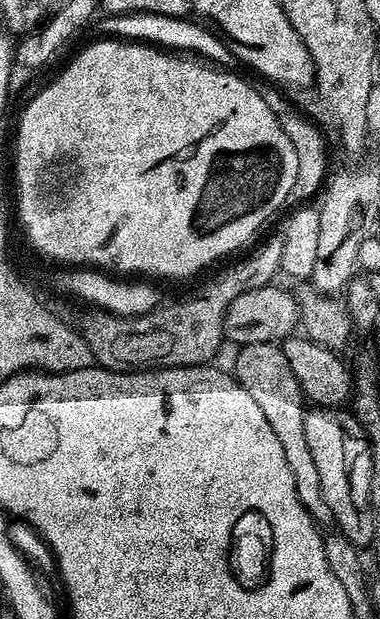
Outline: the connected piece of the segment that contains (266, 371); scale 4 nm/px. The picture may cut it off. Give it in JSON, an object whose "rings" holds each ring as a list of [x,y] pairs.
{"rings":[[[275,342],[245,344],[236,352],[239,353],[235,356],[235,368],[233,367],[235,381],[252,396],[257,406],[261,406],[261,414],[265,414],[265,419],[269,421],[269,427],[285,453],[285,463],[289,470],[293,470],[293,486],[297,486],[297,498],[301,498],[301,506],[305,506],[316,525],[334,525],[333,510],[329,510],[329,502],[325,502],[325,494],[321,494],[321,477],[313,463],[309,442],[305,439],[305,414],[308,411],[305,397],[297,378],[293,378],[293,369],[289,366],[282,347]]]}

